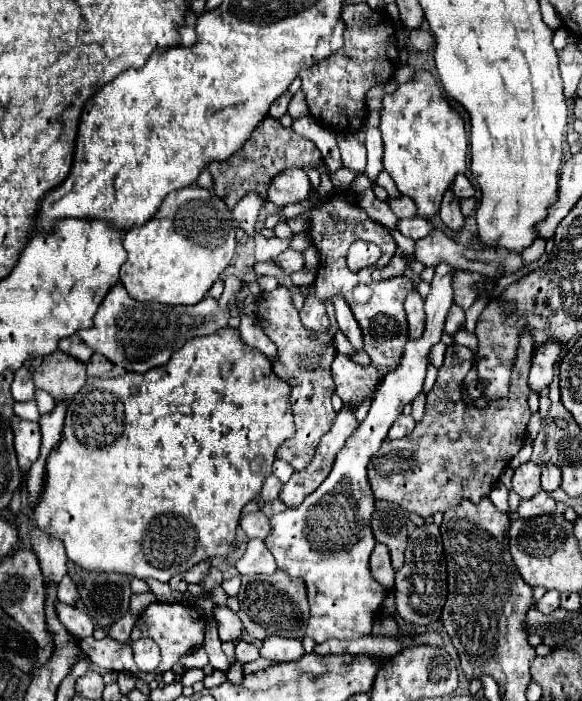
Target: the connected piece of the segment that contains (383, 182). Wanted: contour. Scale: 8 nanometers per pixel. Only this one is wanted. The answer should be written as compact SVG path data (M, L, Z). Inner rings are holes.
M382 171L382 173L376 177L376 185L384 187L384 189L388 191L388 195L390 195L390 197L400 195L400 193L398 193L398 189L396 189L396 185L394 185L394 181L392 181L392 177L390 177L386 171Z

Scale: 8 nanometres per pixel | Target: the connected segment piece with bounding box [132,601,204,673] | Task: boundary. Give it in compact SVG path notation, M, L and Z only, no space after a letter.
M152 603L136 621L134 629L132 629L132 641L142 639L142 637L150 637L152 641L156 641L156 645L162 651L162 661L158 665L156 673L164 673L168 669L172 669L178 659L192 651L202 647L204 643L204 619L202 615L194 609L194 605L184 605L184 603Z

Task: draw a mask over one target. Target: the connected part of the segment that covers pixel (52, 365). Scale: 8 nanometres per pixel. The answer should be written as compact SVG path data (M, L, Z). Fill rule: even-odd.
M56 351L34 371L34 383L56 401L68 401L86 383L86 365L68 353Z

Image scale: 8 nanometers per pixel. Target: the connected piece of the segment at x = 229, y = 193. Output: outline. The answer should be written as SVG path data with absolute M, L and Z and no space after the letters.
M266 117L250 135L250 139L228 159L228 161L214 161L208 165L208 171L214 179L214 193L228 205L228 209L232 211L236 207L236 203L248 195L248 193L258 193L258 197L262 199L262 203L268 201L268 187L272 183L272 179L290 169L290 167L318 167L318 165L326 165L322 153L318 151L318 147L296 135L292 129L282 127L282 123L278 119Z

